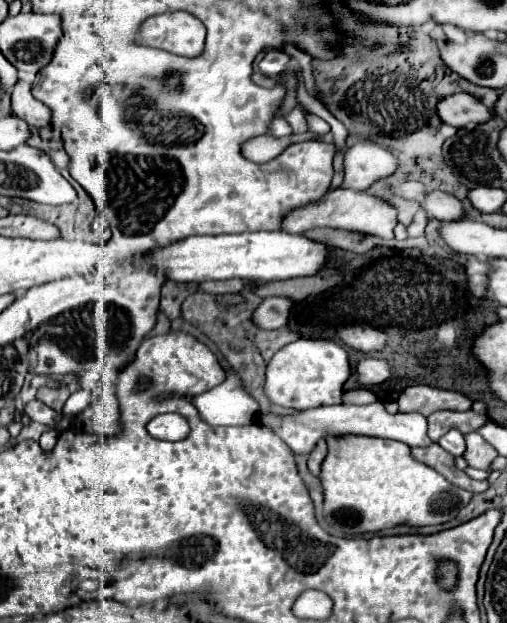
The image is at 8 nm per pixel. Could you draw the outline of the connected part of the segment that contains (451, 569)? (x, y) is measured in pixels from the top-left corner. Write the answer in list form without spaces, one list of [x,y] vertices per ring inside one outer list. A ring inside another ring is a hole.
[[[441,564],[439,566],[439,574],[443,578],[443,586],[451,588],[451,584],[455,584],[455,564]]]

